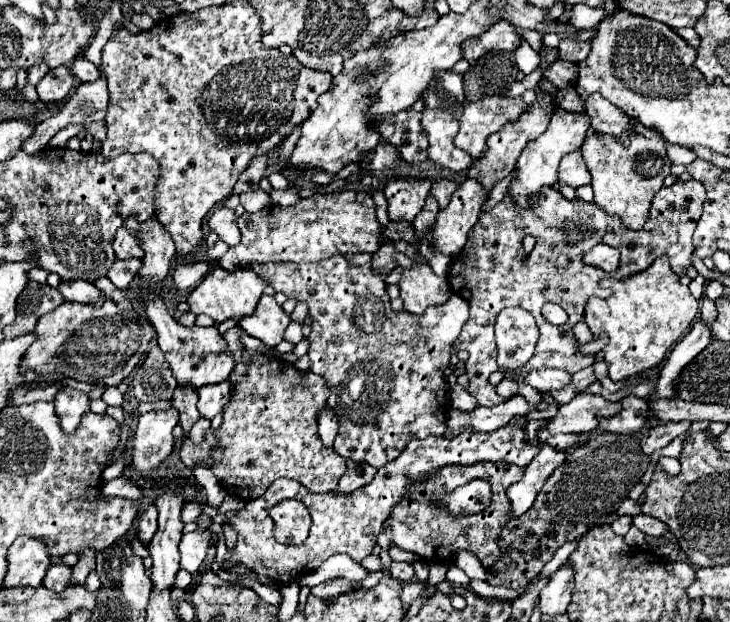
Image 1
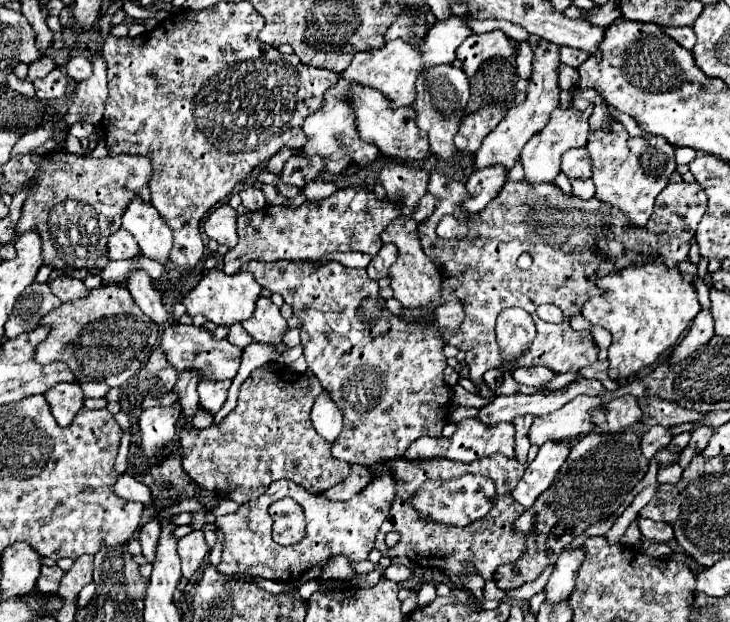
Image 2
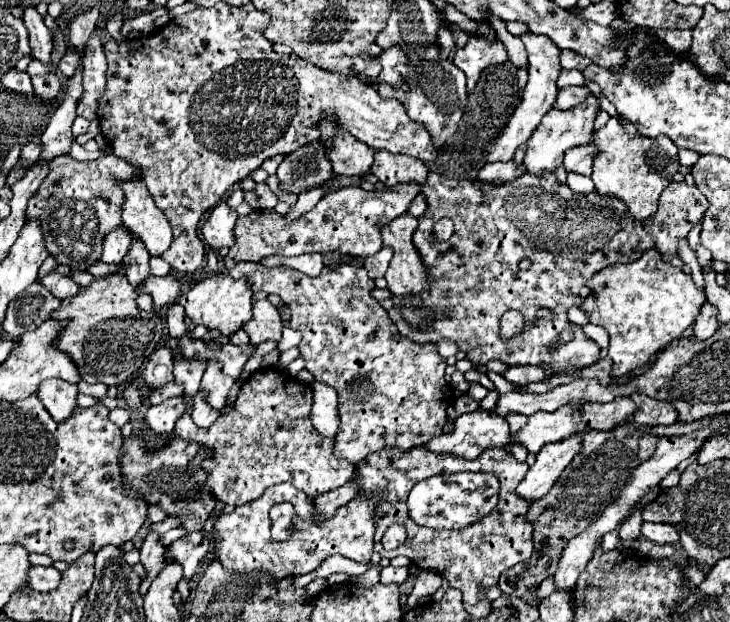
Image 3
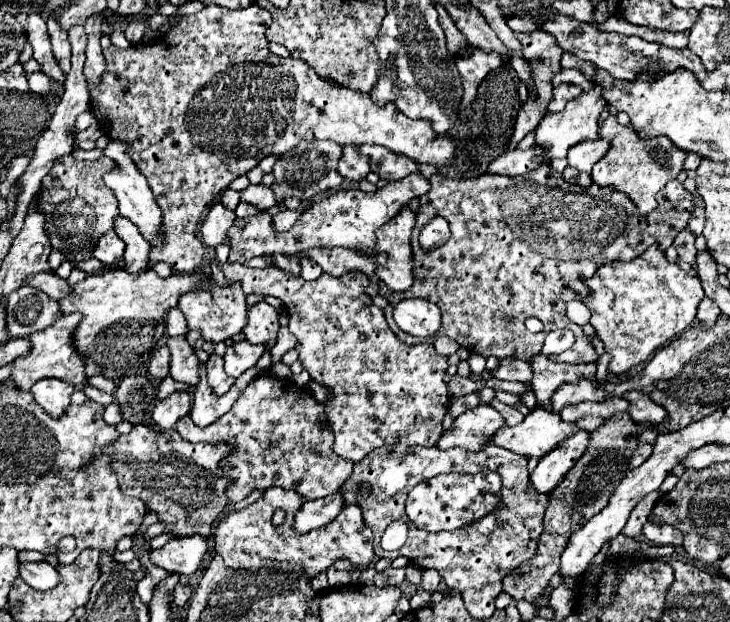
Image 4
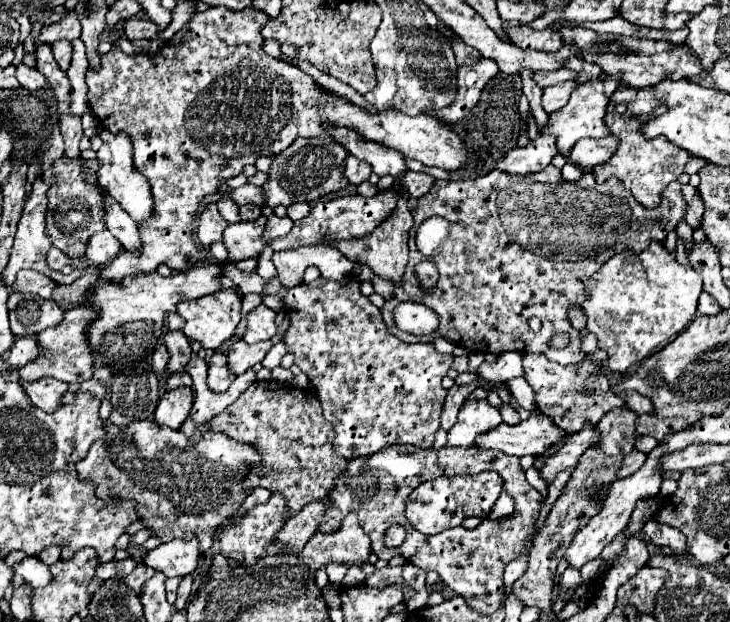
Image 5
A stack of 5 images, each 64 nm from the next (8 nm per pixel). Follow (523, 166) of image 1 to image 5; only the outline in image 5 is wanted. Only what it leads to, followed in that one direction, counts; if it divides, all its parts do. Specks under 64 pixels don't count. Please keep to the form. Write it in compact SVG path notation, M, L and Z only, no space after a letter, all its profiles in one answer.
M606 76L606 78L596 78L592 82L584 82L580 84L572 96L570 102L564 106L564 110L552 114L552 120L548 122L548 128L544 128L542 134L554 134L558 136L558 150L562 156L570 154L572 146L580 140L580 138L604 138L610 134L606 122L604 122L604 114L606 108L610 104L610 96L618 90L626 86L626 82L622 80L622 76Z

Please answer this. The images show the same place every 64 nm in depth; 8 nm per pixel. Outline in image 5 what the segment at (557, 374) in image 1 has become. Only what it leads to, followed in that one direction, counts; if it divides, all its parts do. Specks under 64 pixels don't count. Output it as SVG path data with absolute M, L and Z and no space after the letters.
M504 352L496 356L496 362L482 362L476 370L476 376L486 382L506 382L522 376L522 356L520 352Z

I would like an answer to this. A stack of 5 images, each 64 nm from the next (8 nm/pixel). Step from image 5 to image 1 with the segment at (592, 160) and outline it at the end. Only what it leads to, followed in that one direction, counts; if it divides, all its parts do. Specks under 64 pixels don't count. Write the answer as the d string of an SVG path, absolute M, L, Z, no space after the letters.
M580 150L570 152L568 156L564 156L564 160L560 162L558 178L560 178L560 182L564 182L564 184L568 184L572 188L590 184L592 178L590 178L590 172L586 168L586 162L584 162Z

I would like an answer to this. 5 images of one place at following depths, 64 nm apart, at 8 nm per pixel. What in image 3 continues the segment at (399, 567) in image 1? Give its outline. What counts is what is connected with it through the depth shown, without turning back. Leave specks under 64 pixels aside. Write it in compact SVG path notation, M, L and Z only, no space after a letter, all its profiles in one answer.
M386 566L380 570L380 582L382 584L402 584L408 578L408 570L406 568L394 568L394 566Z

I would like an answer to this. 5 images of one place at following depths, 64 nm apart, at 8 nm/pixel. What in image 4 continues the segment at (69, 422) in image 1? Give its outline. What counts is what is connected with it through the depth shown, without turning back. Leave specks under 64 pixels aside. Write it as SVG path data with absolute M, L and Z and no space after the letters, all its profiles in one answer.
M50 378L50 380L36 382L30 392L32 392L36 404L40 404L52 418L56 418L70 404L70 394L74 392L74 386L64 384L62 380Z

